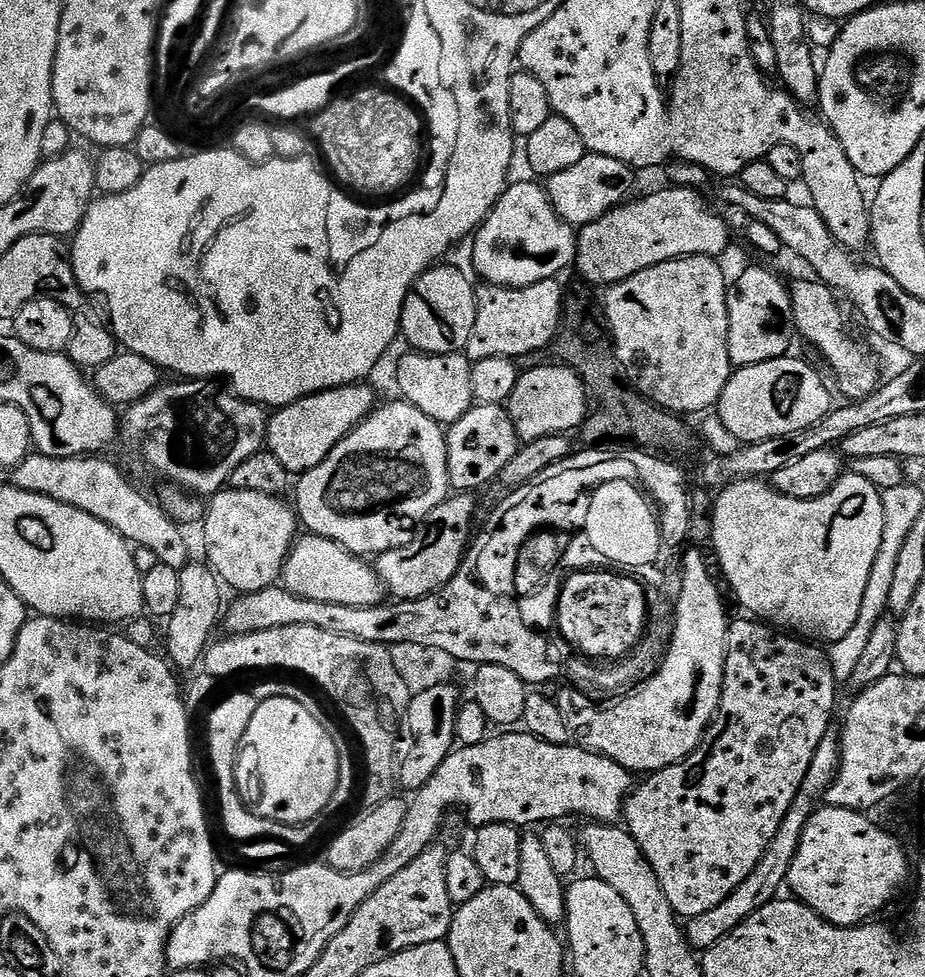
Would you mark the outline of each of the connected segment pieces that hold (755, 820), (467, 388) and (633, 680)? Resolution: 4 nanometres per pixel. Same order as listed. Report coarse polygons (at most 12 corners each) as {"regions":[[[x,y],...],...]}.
{"regions":[[[729,623],[720,708],[623,823],[680,918],[750,878],[828,728],[829,653]],[[415,350],[396,364],[399,395],[436,424],[472,407],[467,355]],[[647,585],[644,633],[628,655],[568,664],[575,687],[623,698],[650,682],[670,650],[676,609]]]}

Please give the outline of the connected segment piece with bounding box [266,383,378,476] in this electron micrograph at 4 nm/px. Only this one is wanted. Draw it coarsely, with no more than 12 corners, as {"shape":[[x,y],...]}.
{"shape":[[363,383],[307,396],[268,421],[294,476],[318,466],[377,405]]}

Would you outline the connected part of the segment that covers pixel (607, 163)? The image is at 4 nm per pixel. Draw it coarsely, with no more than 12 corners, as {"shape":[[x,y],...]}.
{"shape":[[586,154],[547,177],[556,213],[579,230],[625,203],[637,173]]}

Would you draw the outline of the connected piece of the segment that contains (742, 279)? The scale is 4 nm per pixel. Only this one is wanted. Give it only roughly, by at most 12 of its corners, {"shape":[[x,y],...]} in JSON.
{"shape":[[768,268],[728,290],[733,369],[789,355],[792,293]]}

